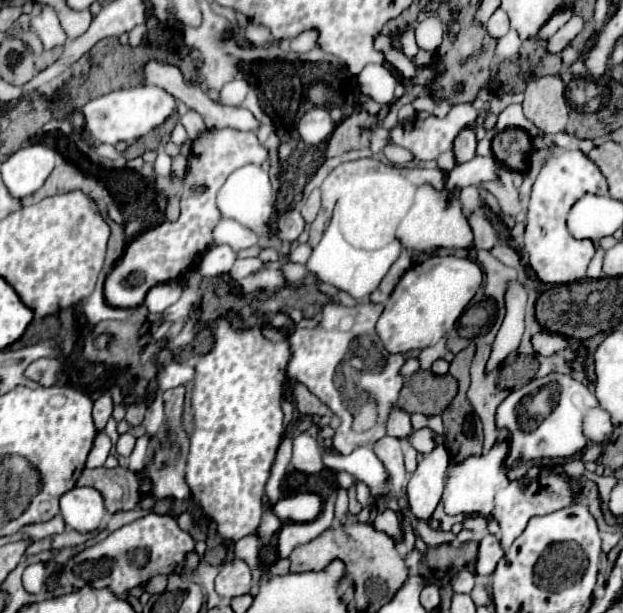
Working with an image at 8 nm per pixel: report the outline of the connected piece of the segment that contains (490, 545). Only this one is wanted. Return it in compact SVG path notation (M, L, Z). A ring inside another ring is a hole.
M488 534L480 542L478 550L478 560L476 560L476 574L480 576L490 576L496 570L496 564L504 556L504 550L494 534Z

